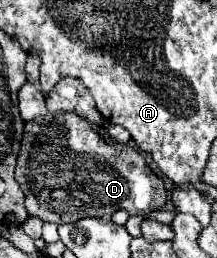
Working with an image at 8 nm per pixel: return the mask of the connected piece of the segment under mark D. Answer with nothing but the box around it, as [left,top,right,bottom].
[16,114,166,224]

